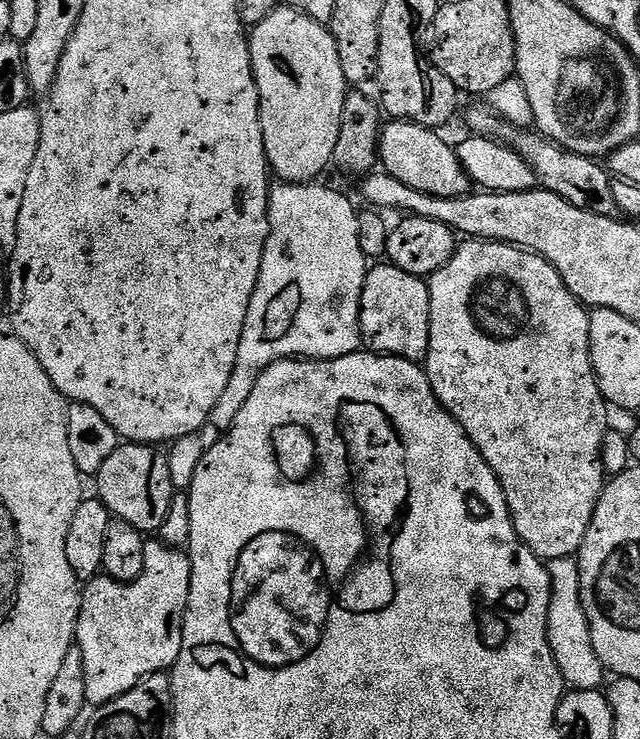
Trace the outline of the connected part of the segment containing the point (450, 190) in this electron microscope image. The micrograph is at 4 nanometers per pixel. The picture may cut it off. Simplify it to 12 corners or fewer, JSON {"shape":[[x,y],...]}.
{"shape":[[409,120],[385,123],[383,171],[422,194],[469,195],[456,148]]}

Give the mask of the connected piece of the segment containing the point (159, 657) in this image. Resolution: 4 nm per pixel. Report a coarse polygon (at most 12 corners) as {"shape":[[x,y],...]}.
{"shape":[[156,538],[134,582],[83,585],[89,705],[167,673],[192,563]]}

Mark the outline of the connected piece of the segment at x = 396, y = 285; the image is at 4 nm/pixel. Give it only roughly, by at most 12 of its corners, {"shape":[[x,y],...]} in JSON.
{"shape":[[391,262],[369,267],[360,339],[423,362],[427,283]]}

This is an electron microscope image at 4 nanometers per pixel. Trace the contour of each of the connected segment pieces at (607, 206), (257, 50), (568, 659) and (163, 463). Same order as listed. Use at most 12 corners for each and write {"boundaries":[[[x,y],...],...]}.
{"boundaries":[[[488,106],[470,109],[471,135],[513,148],[543,191],[590,214],[617,215],[613,177]],[[251,29],[271,175],[319,181],[350,91],[331,31]],[[579,559],[547,561],[548,641],[569,689],[597,690],[606,669],[582,610]],[[121,443],[94,477],[115,519],[159,533],[172,468],[151,444]]]}

